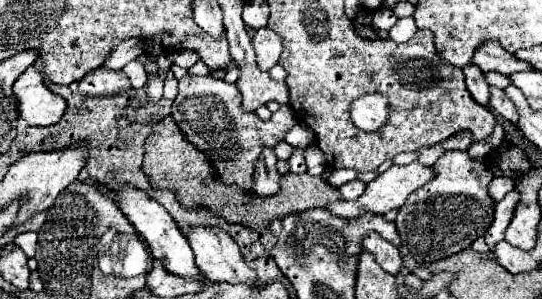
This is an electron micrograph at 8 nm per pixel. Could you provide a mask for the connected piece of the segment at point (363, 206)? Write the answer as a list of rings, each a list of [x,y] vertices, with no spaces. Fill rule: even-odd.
[[[411,162],[411,164],[407,164],[407,166],[391,166],[387,172],[379,174],[373,182],[367,184],[367,188],[365,188],[365,192],[363,192],[361,198],[357,198],[357,200],[353,200],[353,202],[341,202],[341,200],[337,200],[337,202],[329,204],[325,210],[327,210],[329,214],[333,214],[333,216],[337,216],[337,218],[345,218],[345,220],[353,220],[353,218],[363,216],[363,214],[367,214],[367,212],[373,212],[373,214],[387,214],[389,210],[399,208],[399,206],[405,202],[405,198],[407,198],[413,190],[417,190],[419,186],[423,186],[425,182],[429,182],[431,178],[433,178],[433,168],[431,168],[431,166],[423,166],[423,164],[419,164],[419,162]]]

